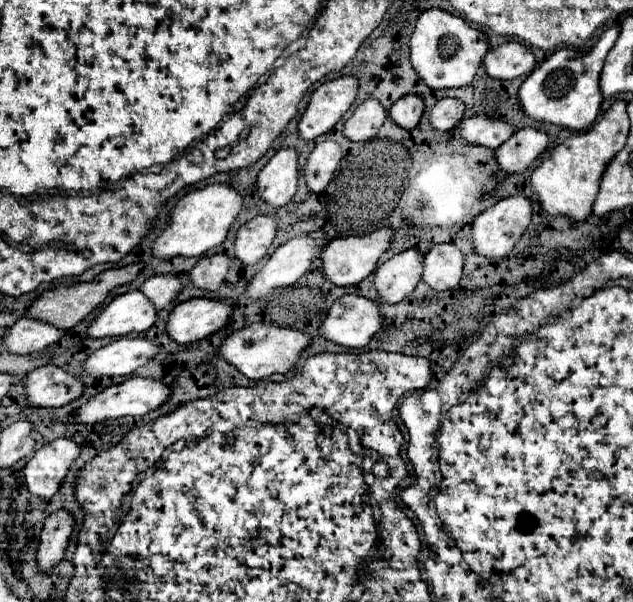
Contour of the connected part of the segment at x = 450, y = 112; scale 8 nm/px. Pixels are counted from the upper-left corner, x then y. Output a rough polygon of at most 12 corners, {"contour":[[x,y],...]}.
{"contour":[[443,98],[429,112],[437,132],[463,120],[463,102]]}

